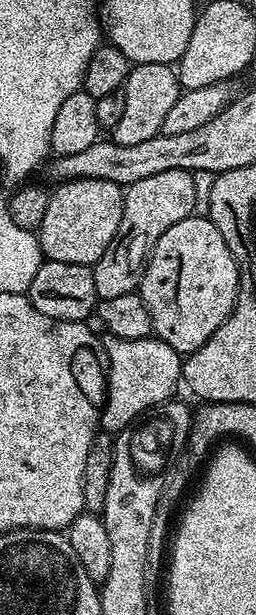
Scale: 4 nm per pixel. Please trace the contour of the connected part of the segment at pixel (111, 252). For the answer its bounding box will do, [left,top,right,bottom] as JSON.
[91,170,197,299]

